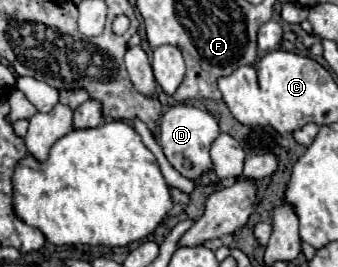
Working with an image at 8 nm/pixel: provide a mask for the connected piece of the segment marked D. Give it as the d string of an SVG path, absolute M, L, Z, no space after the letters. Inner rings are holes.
M187 104L171 106L159 120L159 144L163 152L169 164L189 180L197 180L203 172L213 168L209 158L209 148L219 134L221 130L217 126L217 120L209 112Z

